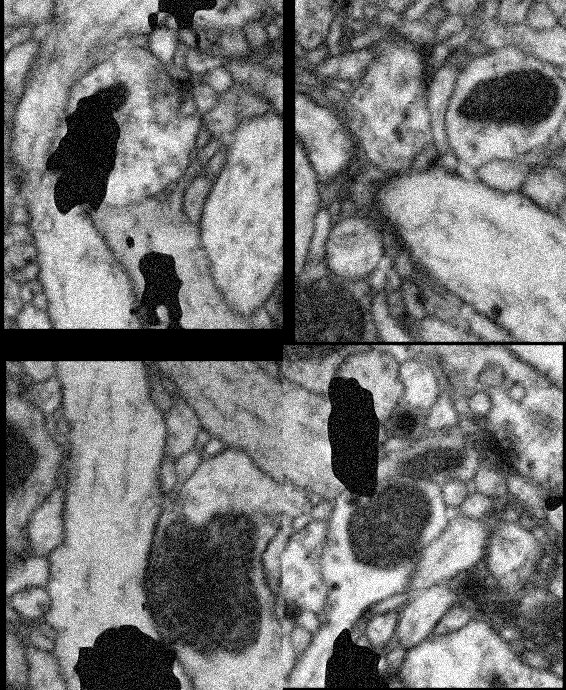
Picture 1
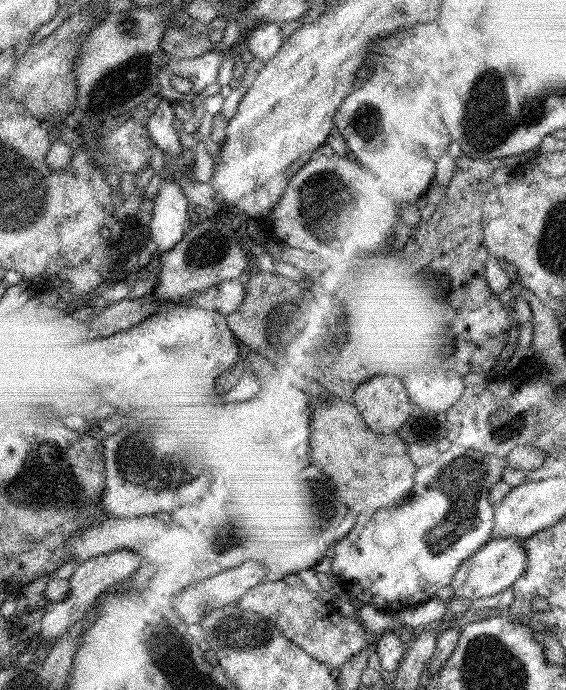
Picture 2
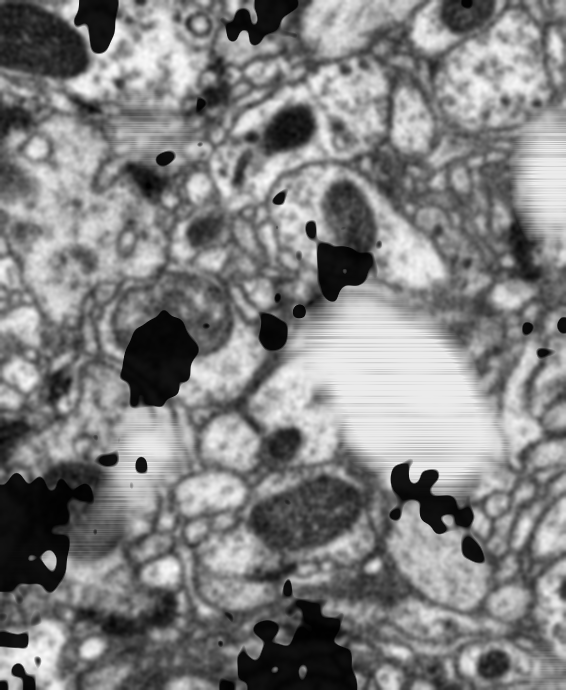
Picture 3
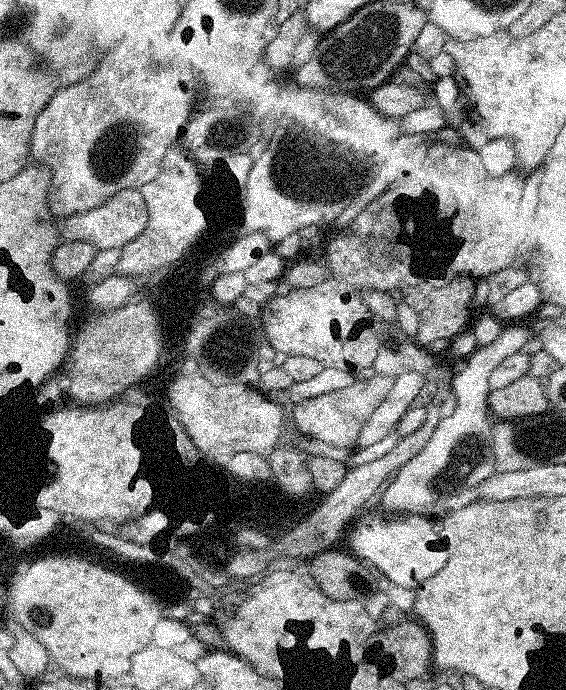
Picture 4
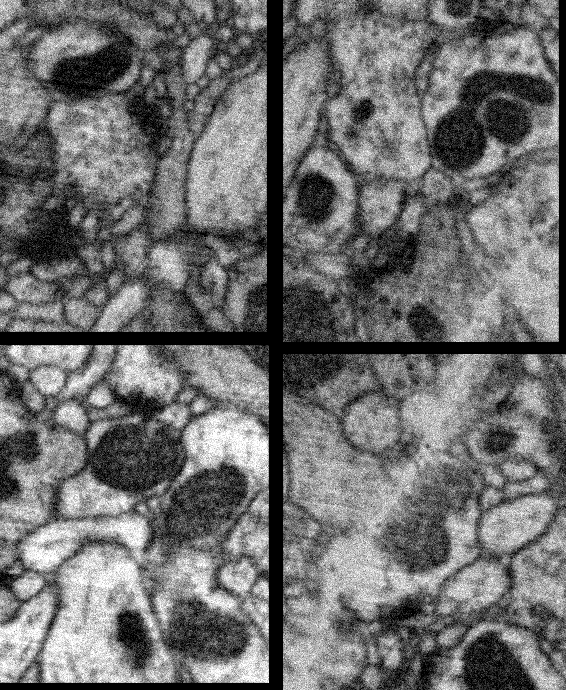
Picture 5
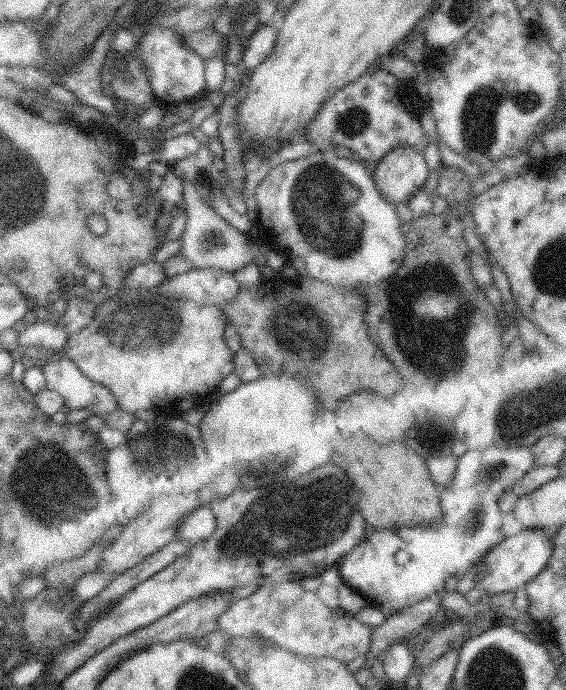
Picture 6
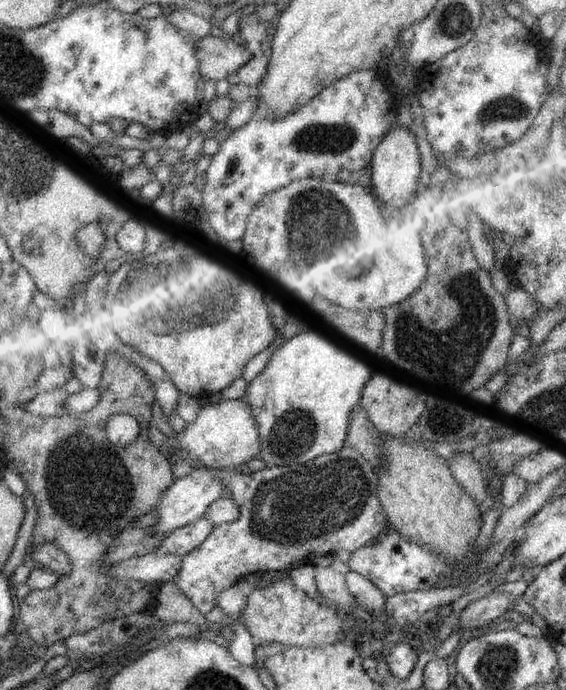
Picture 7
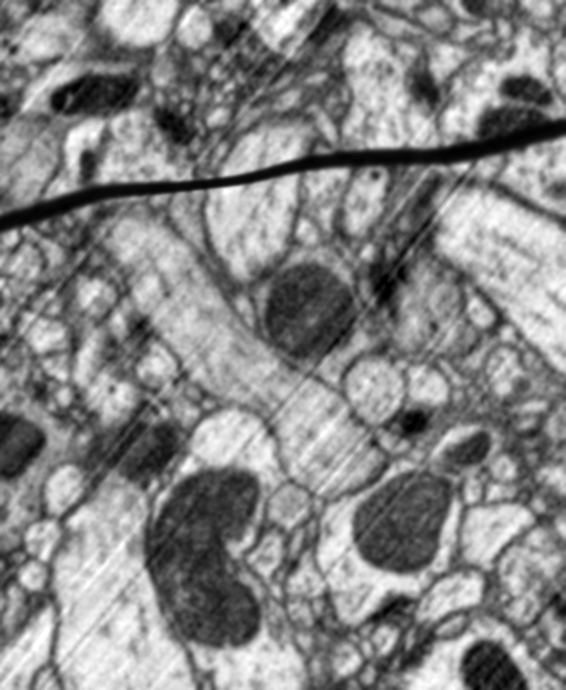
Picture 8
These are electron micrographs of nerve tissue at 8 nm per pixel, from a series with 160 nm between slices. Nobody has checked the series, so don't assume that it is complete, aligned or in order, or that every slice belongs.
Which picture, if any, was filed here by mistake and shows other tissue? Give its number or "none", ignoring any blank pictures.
4

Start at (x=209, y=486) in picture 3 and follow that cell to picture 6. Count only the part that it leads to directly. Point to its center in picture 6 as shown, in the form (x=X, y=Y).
(x=149, y=535)

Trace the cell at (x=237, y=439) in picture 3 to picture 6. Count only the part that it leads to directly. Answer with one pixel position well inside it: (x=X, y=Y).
(x=162, y=468)

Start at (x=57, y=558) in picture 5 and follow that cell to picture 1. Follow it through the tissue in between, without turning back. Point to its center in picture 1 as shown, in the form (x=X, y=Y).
(x=33, y=572)

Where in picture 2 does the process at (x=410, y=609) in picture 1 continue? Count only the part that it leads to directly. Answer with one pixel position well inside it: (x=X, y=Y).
(x=492, y=570)

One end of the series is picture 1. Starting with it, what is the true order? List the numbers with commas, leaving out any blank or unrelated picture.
1, 8, 5, 2, 6, 7, 3

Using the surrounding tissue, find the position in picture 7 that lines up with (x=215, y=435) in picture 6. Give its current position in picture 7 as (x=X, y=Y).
(x=242, y=412)

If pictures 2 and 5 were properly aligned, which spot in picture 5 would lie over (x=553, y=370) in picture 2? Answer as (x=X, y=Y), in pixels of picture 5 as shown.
(x=554, y=377)

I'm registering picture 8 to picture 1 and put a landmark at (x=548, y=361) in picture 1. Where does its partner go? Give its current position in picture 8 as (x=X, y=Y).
(x=550, y=352)

